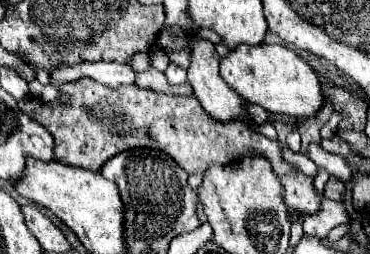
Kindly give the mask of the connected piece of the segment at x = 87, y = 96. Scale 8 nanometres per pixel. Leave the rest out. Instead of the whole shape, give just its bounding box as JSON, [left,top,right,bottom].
[19,78,323,214]

